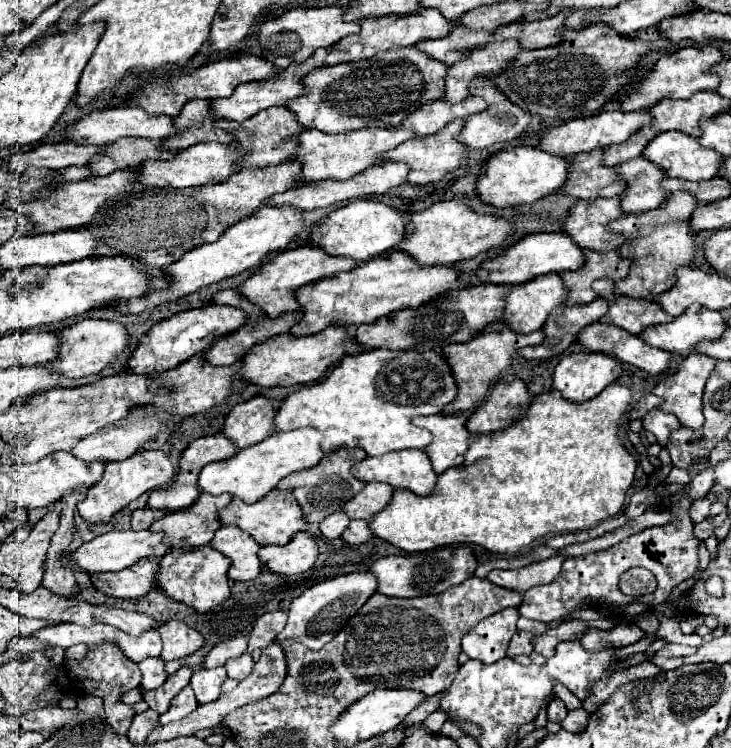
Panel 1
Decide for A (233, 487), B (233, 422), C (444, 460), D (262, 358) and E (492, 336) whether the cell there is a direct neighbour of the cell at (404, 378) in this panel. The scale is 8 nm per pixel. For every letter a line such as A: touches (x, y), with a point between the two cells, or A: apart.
A: touches (306, 427)
B: touches (274, 418)
C: touches (424, 428)
D: touches (329, 370)
E: touches (452, 376)

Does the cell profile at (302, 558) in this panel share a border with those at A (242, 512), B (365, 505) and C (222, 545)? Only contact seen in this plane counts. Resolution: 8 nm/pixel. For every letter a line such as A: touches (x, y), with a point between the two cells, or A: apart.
A: touches (281, 545)
B: apart
C: touches (259, 558)

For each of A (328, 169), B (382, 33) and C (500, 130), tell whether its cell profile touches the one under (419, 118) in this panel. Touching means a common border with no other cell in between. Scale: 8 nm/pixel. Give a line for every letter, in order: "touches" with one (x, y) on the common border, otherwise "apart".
A: touches (408, 129)
B: apart
C: touches (478, 111)

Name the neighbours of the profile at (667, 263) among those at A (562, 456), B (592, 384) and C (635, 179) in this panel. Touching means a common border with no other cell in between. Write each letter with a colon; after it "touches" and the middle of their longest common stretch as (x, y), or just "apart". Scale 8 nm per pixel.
A: apart
B: apart
C: touches (649, 210)

